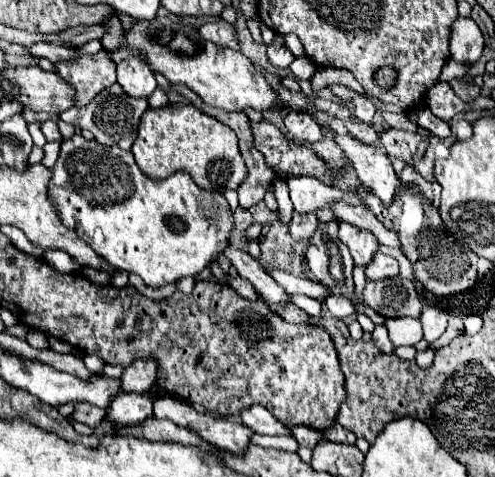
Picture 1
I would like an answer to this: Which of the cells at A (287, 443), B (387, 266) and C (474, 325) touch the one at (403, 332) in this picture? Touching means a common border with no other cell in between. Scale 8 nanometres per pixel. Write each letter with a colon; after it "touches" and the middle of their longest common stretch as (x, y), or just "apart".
A: apart
B: apart
C: apart

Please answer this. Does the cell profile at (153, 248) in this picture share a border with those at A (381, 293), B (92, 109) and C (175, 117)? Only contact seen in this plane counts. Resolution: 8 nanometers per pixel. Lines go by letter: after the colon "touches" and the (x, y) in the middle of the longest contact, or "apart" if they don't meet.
A: apart
B: touches (111, 145)
C: touches (172, 174)

